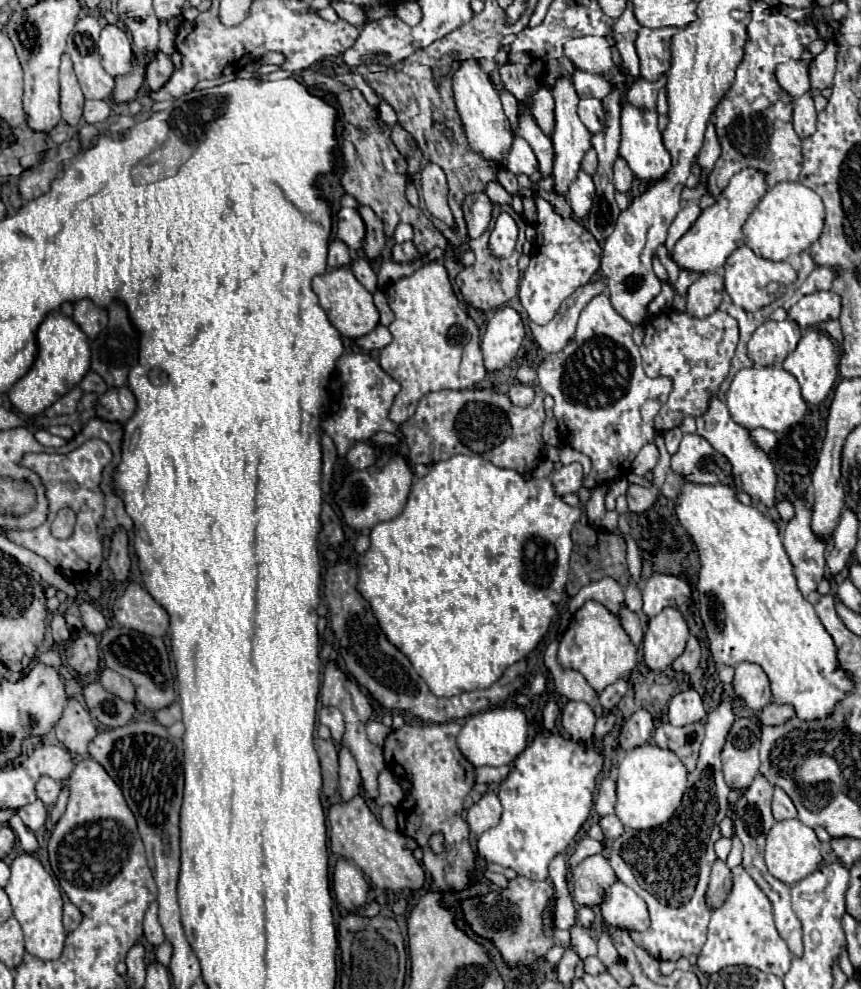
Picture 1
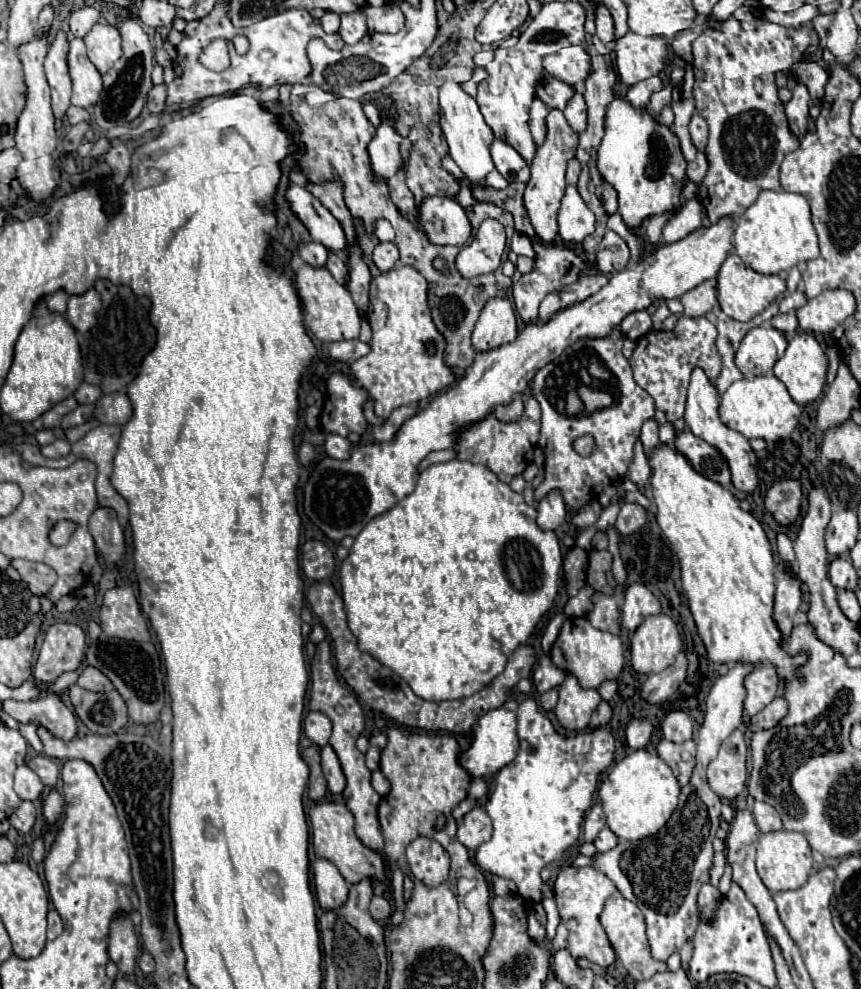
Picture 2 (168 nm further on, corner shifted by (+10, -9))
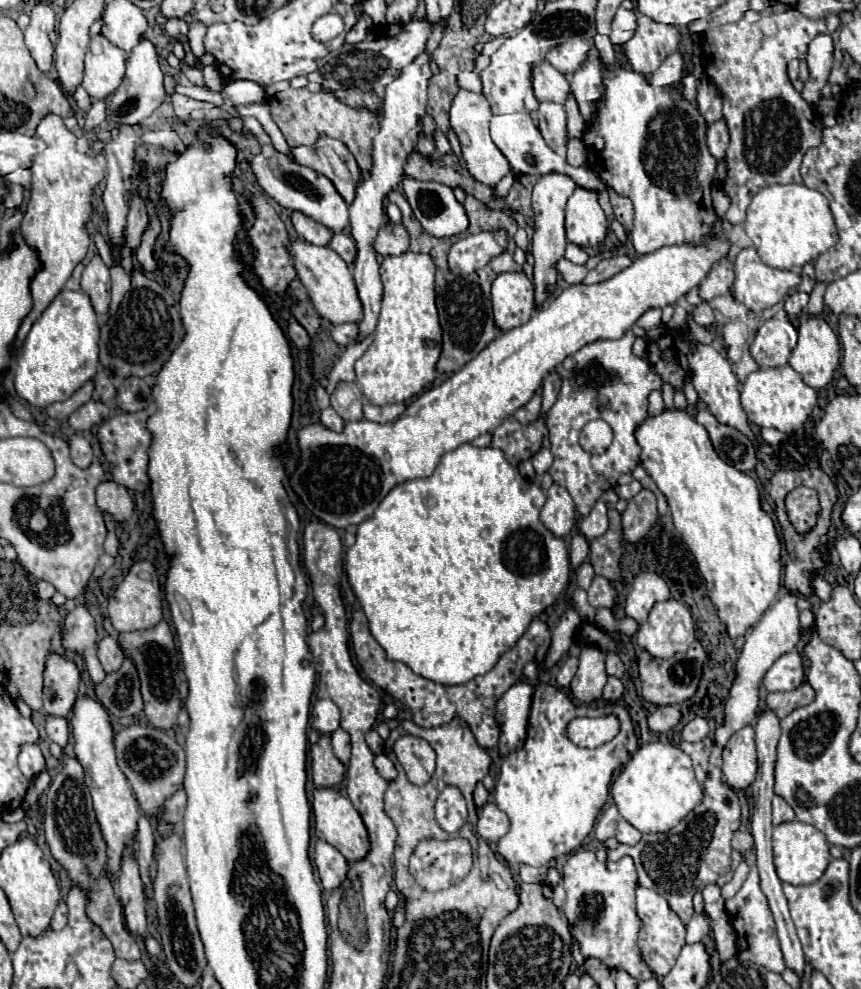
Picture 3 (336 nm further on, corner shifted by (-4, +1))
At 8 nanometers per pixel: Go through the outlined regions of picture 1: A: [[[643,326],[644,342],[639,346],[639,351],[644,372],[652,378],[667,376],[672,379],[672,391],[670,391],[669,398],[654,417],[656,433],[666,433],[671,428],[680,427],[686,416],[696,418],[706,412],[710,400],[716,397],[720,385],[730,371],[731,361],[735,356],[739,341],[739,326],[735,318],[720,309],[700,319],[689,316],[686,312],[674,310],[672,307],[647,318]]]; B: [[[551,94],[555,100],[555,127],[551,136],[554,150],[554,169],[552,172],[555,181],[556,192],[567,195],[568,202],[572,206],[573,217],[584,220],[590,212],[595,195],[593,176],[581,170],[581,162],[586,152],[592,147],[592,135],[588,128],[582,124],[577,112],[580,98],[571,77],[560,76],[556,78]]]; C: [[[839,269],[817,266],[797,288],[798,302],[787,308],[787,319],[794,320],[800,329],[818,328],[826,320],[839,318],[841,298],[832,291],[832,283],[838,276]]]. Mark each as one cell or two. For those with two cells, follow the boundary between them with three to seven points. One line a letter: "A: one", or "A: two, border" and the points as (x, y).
A: one
B: two, border (580, 168), (575, 178), (569, 184), (566, 191), (567, 194)
C: two, border (831, 289), (816, 290), (800, 295)

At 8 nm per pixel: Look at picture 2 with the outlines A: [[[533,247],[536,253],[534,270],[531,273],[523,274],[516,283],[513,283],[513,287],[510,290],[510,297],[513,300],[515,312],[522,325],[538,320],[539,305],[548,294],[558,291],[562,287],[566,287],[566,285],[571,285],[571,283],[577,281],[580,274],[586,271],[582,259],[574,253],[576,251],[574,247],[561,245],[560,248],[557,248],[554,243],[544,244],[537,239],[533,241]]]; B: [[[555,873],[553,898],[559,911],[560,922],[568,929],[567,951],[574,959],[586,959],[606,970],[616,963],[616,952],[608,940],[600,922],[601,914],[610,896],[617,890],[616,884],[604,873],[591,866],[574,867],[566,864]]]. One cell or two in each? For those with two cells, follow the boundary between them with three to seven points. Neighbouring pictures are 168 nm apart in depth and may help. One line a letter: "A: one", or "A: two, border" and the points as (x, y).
A: one
B: one

